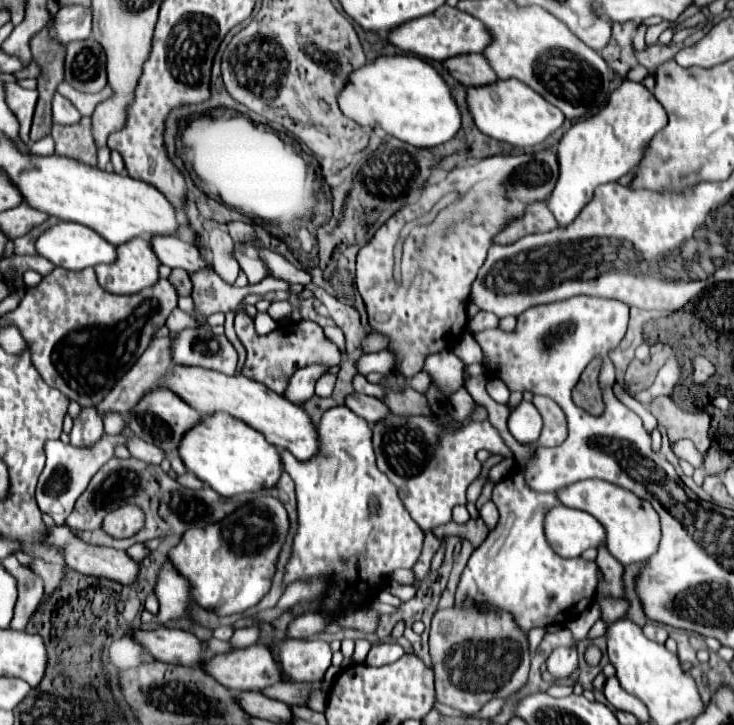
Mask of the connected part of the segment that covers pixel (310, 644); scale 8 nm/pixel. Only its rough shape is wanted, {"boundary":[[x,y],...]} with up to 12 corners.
{"boundary":[[286,640],[280,660],[296,682],[320,682],[332,652],[324,640]]}

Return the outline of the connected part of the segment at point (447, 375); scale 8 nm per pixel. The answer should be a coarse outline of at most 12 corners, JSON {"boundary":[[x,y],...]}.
{"boundary":[[450,350],[422,369],[446,398],[462,388],[462,360]]}

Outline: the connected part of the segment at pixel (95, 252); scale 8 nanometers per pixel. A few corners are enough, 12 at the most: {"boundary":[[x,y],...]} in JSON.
{"boundary":[[58,222],[36,240],[54,266],[82,270],[116,260],[92,228]]}

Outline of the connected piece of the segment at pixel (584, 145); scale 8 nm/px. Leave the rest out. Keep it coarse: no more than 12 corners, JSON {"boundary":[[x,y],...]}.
{"boundary":[[642,82],[558,144],[548,208],[568,226],[598,184],[640,162],[668,118]]}

